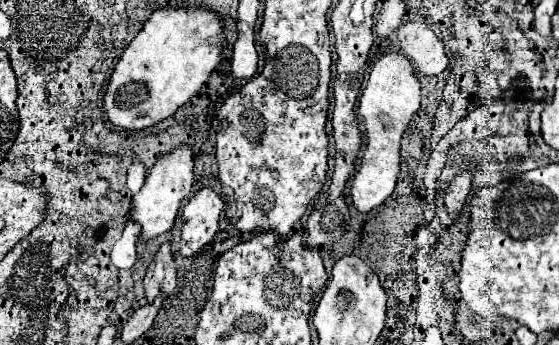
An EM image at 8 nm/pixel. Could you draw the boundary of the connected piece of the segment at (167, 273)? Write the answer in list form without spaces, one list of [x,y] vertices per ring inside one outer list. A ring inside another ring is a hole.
[[[164,242],[150,262],[146,276],[142,280],[144,294],[148,302],[154,302],[156,296],[170,296],[176,288],[176,264],[170,252],[170,242]]]

